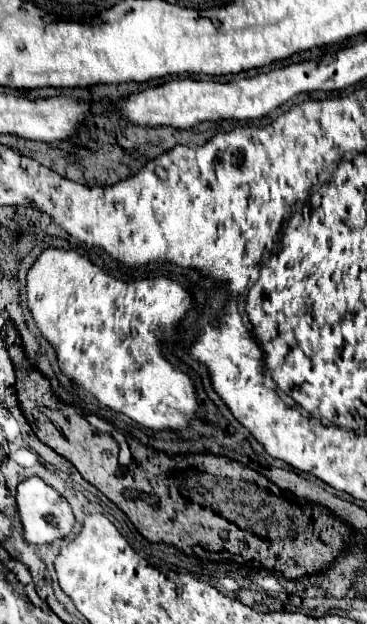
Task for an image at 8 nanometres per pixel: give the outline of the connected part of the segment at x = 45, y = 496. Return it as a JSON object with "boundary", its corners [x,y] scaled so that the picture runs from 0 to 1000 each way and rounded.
{"boundary":[[[87,763],[49,776],[44,804],[49,804],[49,821],[65,840],[65,865],[82,872],[125,872],[158,862],[180,862],[202,846],[207,830],[196,824],[185,801],[104,763]]]}

